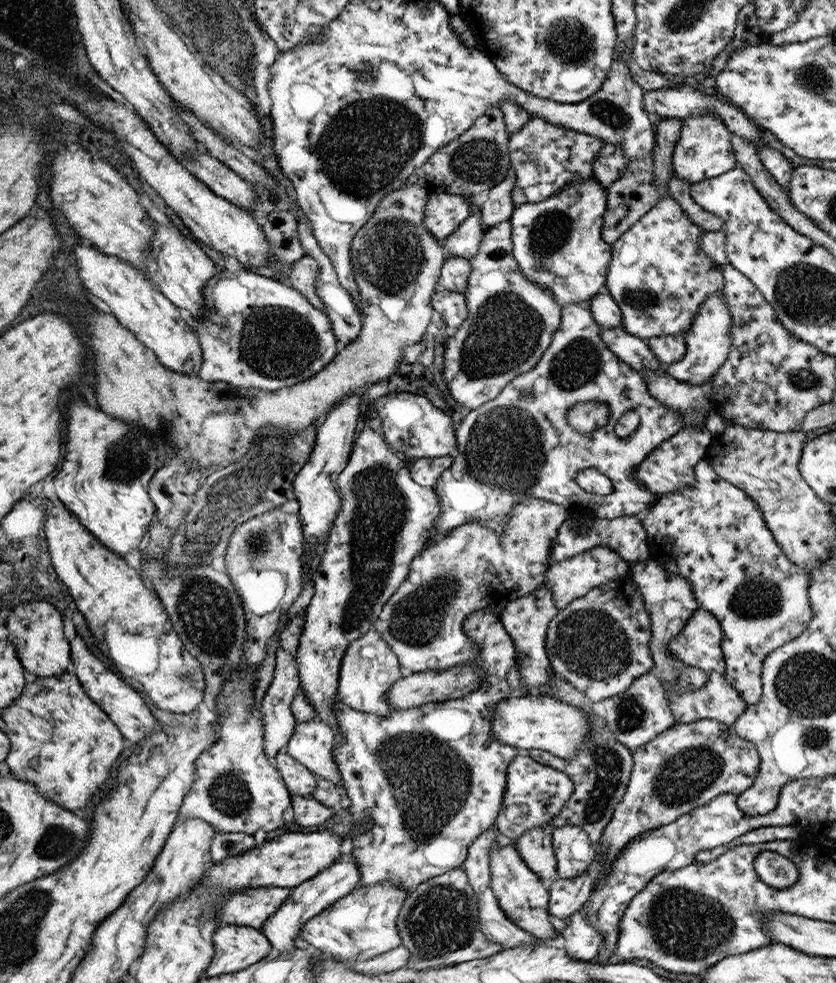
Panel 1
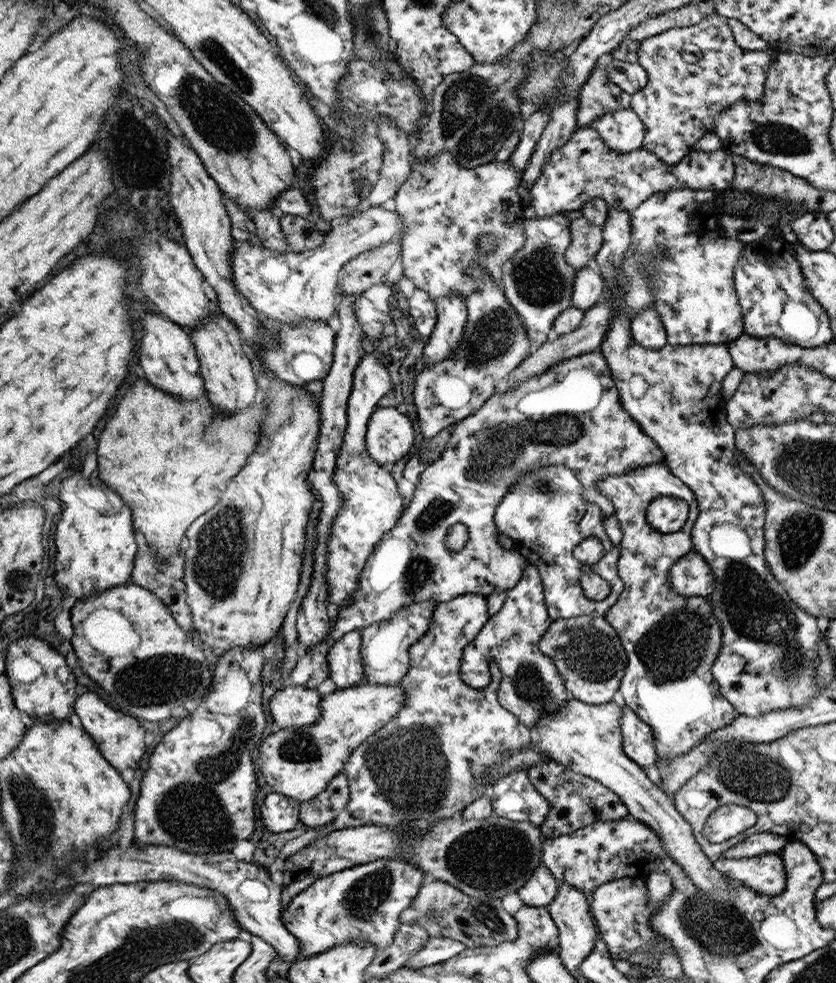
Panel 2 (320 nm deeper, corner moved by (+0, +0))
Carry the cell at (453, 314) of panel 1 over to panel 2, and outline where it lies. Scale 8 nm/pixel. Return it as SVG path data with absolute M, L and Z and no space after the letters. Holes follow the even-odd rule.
M416 289L408 298L408 308L413 328L418 330L418 334L429 337L436 328L436 322L439 321L434 299L427 291Z

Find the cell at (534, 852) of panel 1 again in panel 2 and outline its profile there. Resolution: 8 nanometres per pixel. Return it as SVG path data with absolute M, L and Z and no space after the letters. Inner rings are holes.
M540 862L540 867L532 873L530 880L522 889L518 889L520 900L524 906L548 906L558 892L558 880L552 872Z

